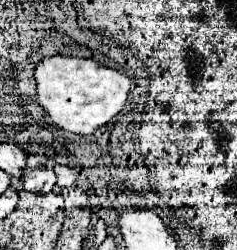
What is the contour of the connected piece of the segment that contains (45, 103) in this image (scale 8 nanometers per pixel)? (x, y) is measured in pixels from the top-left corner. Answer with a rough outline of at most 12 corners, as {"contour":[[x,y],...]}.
{"contour":[[64,55],[34,69],[52,123],[92,135],[124,109],[130,77]]}

